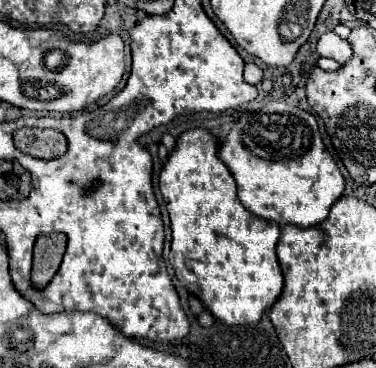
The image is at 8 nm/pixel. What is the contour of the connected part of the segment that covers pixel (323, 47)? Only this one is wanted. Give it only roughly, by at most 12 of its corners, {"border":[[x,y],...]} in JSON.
{"border":[[328,32],[318,40],[318,54],[344,64],[352,56],[348,40]]}

